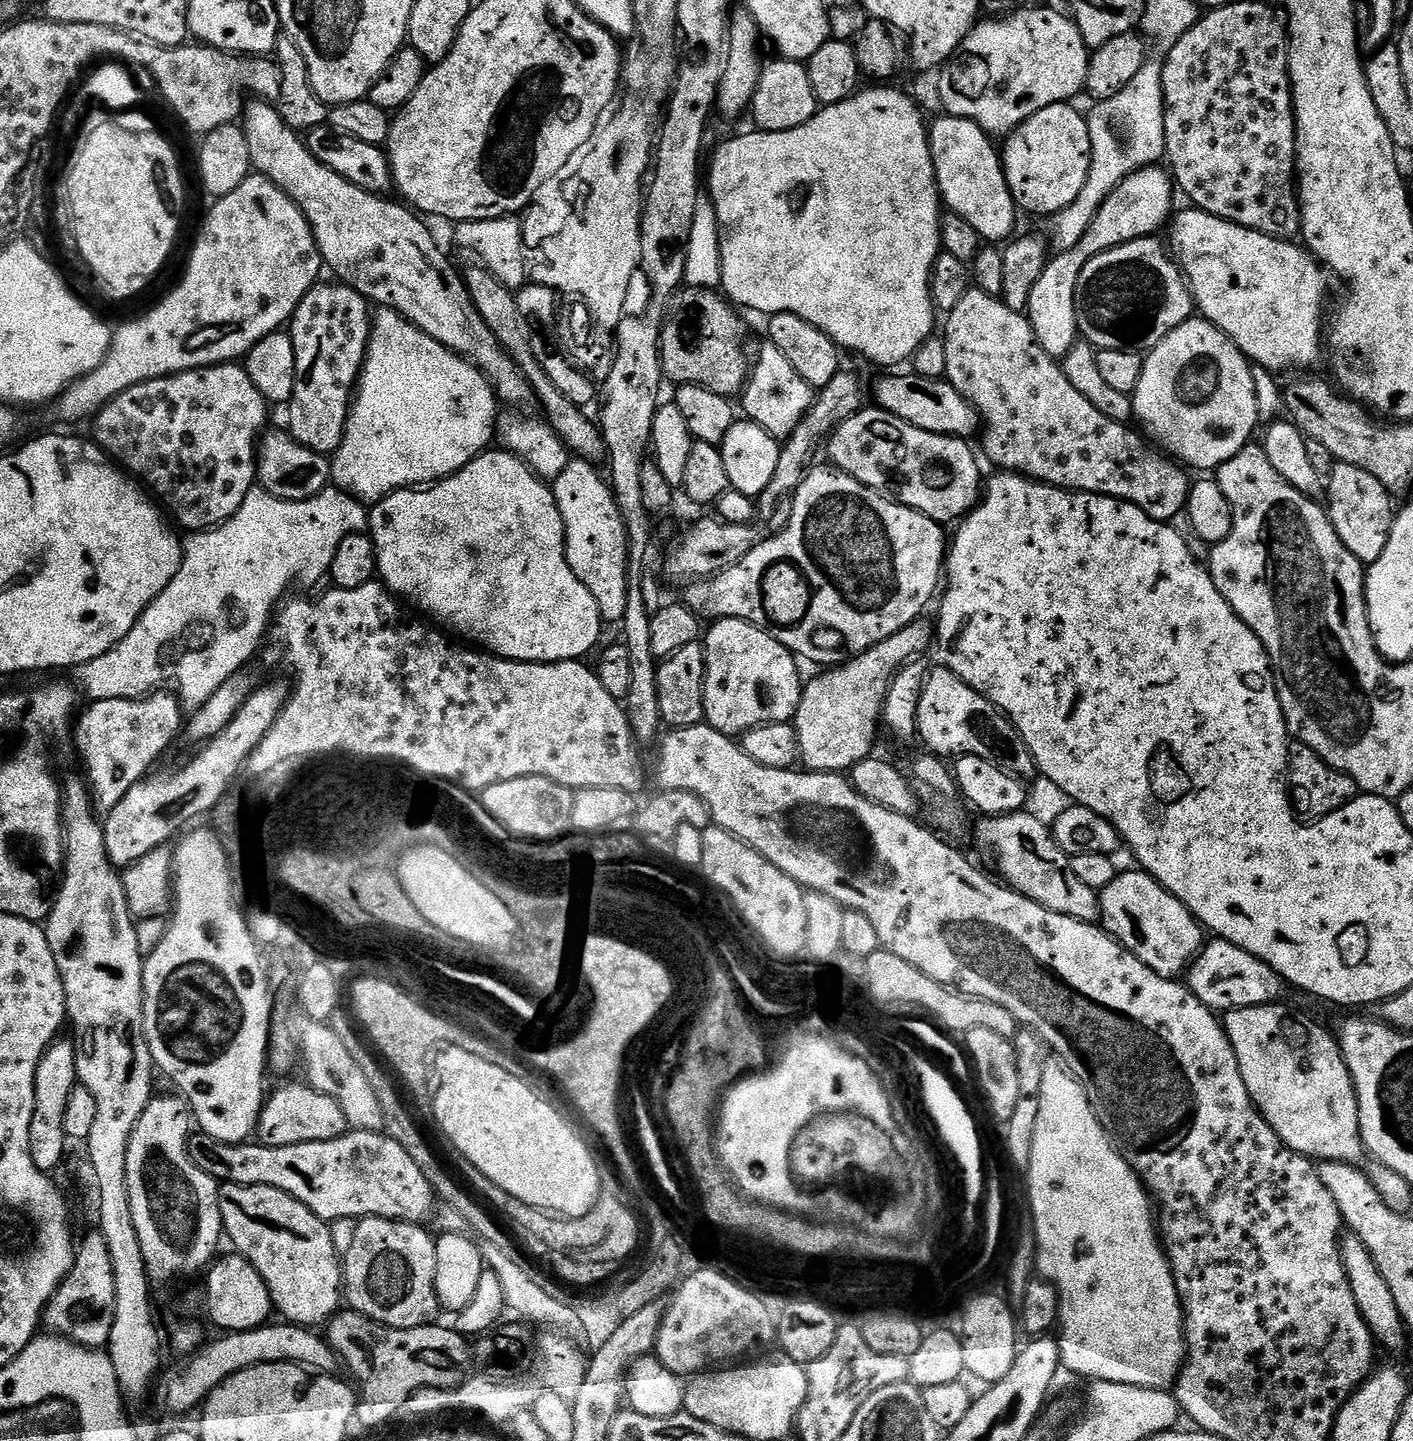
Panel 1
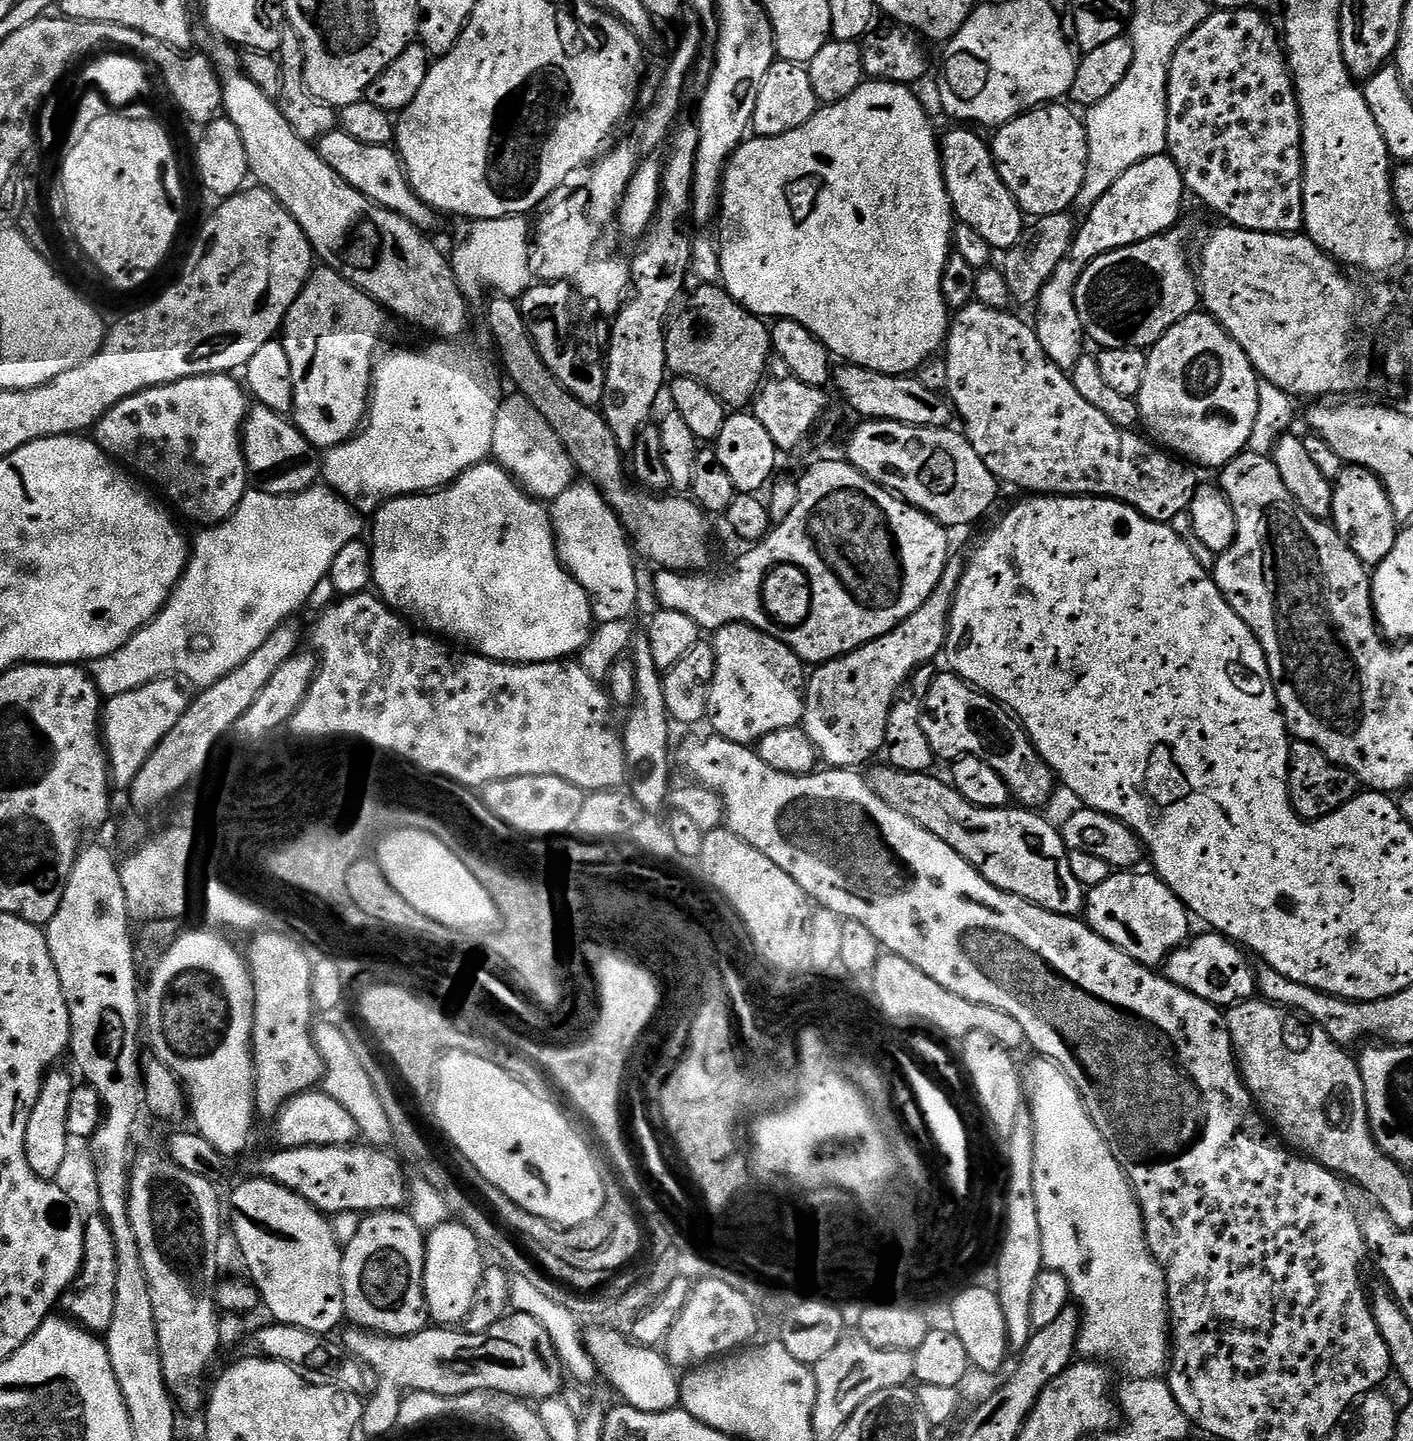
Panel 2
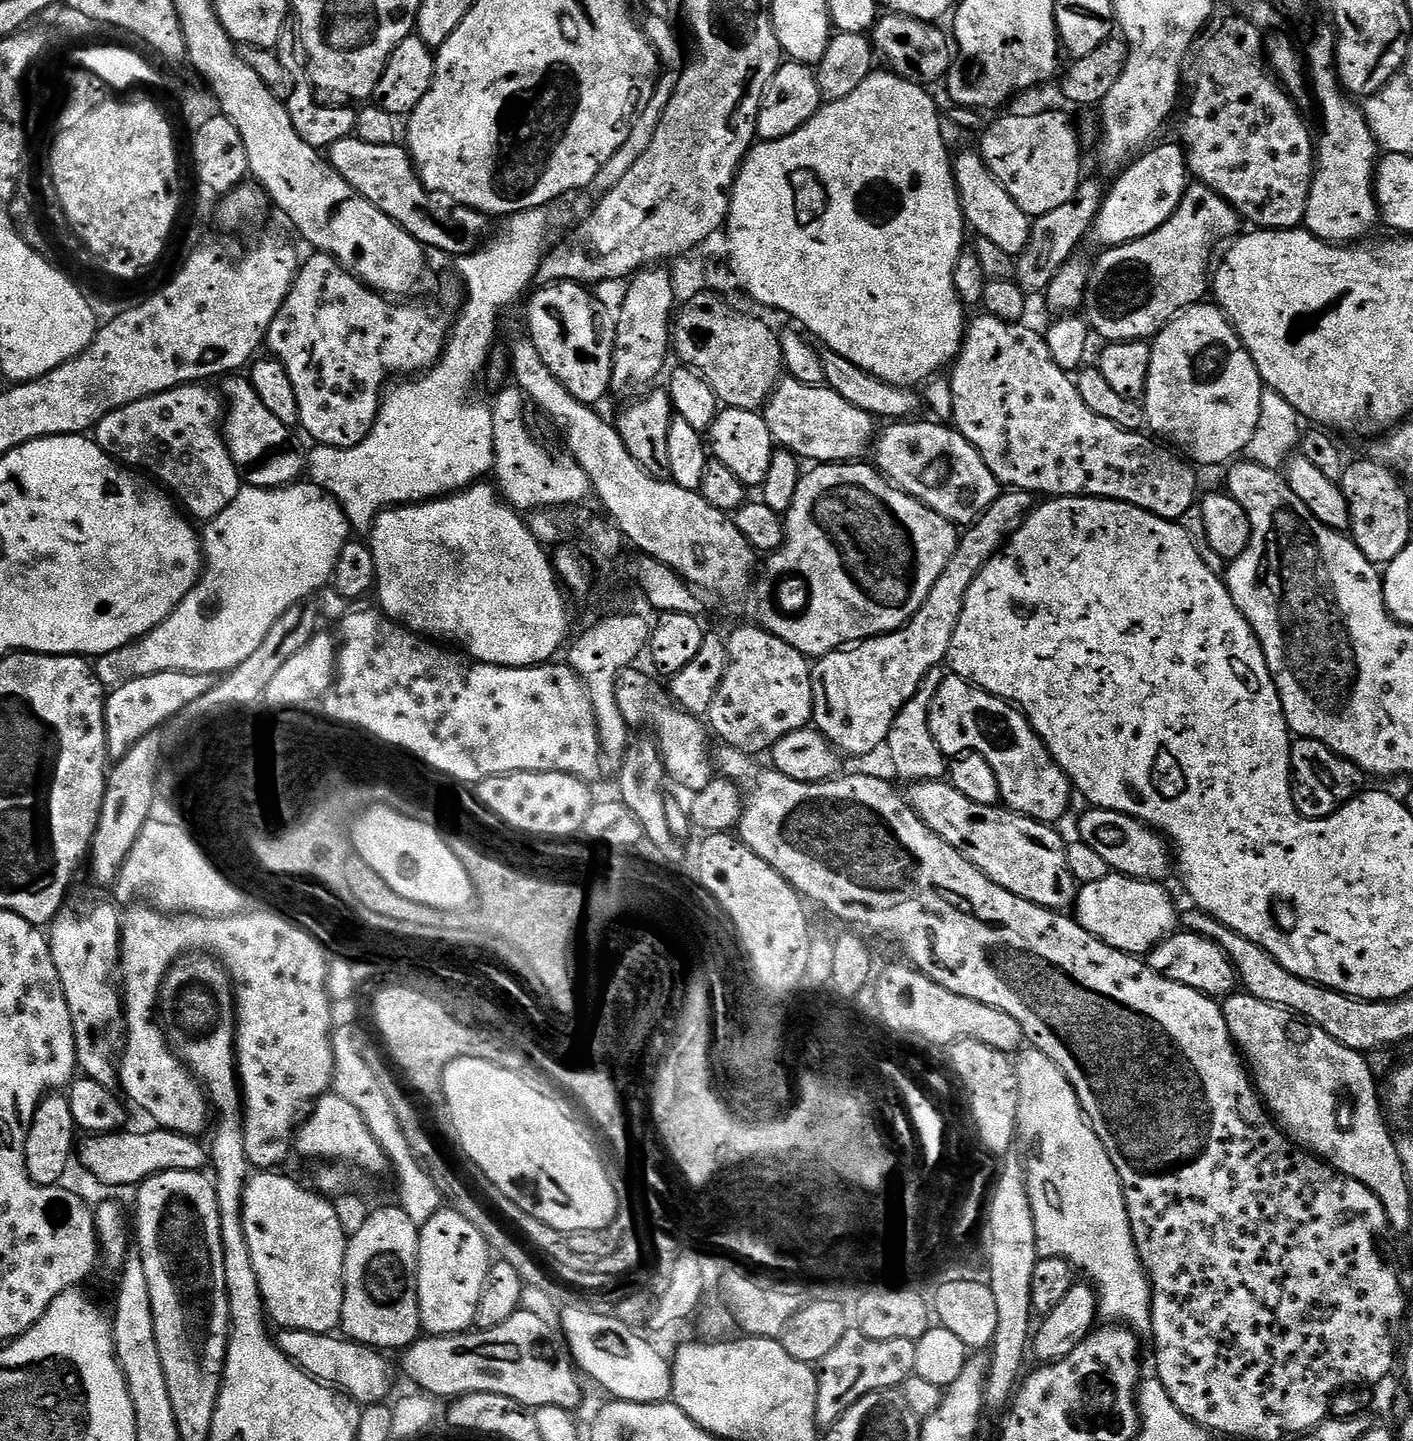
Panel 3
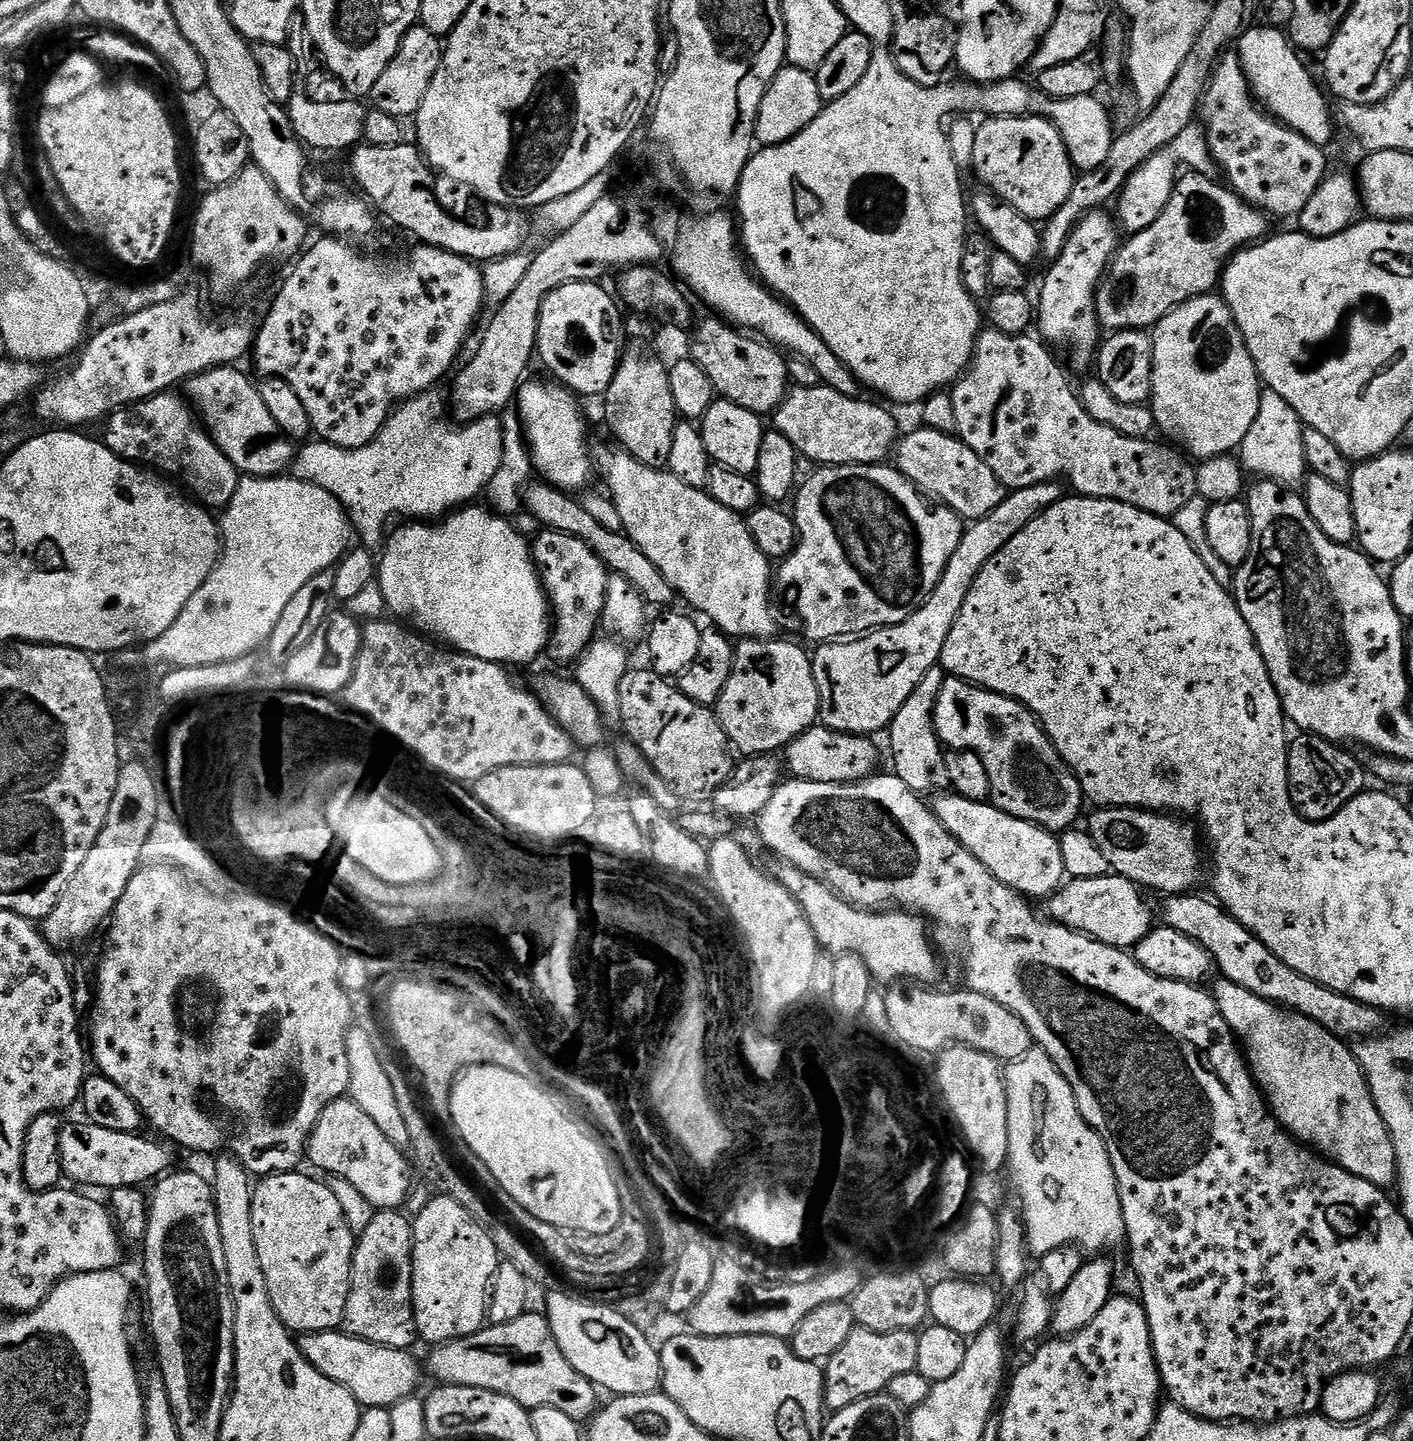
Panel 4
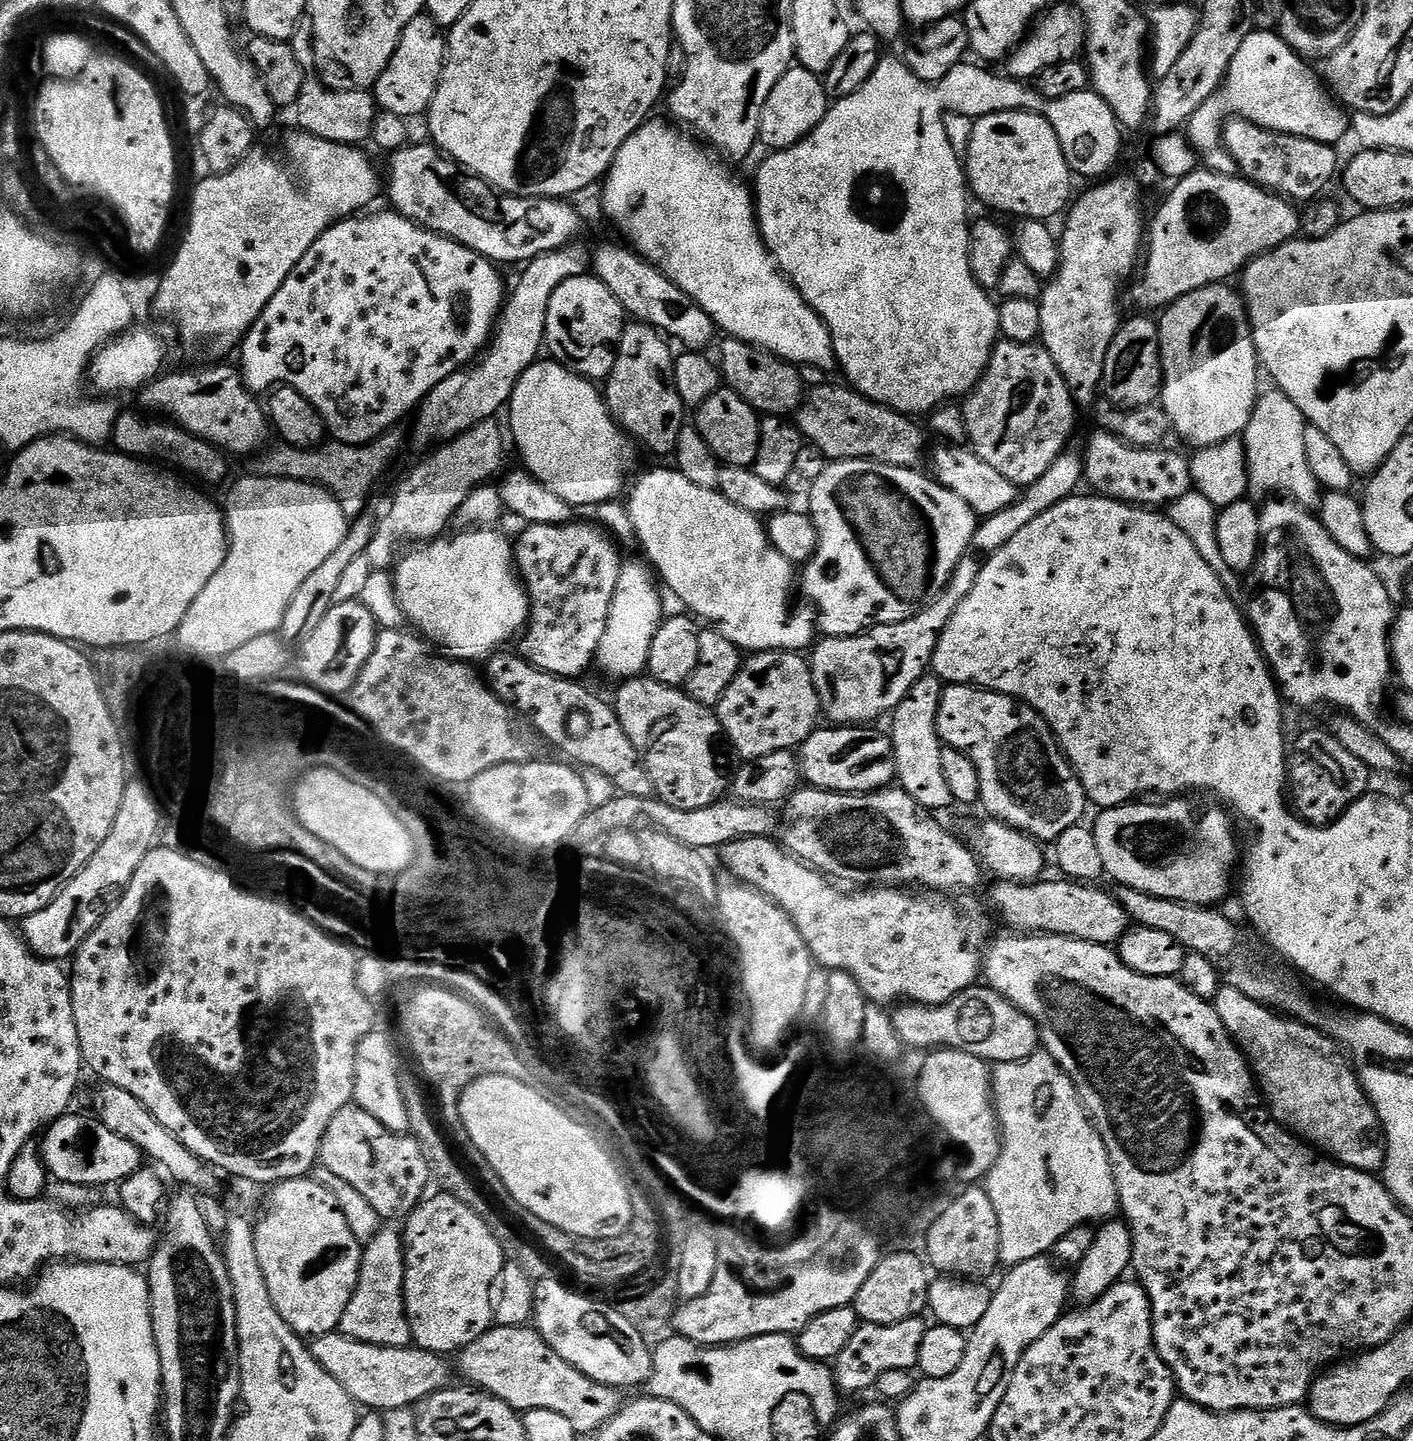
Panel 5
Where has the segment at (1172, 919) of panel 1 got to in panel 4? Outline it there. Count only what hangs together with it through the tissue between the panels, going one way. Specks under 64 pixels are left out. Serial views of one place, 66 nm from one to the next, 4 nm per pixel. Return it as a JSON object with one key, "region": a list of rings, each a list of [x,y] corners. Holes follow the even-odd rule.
{"region":[[[1115,874],[1102,878],[1069,879],[1056,895],[1047,897],[1047,915],[1057,924],[1081,932],[1091,940],[1106,946],[1132,950],[1154,927],[1152,908],[1144,901],[1143,895],[1145,893],[1137,884]]]}

